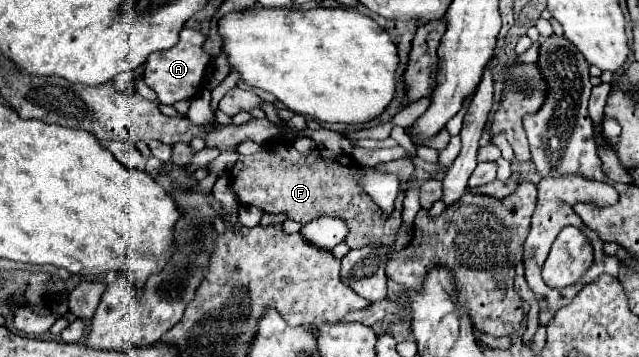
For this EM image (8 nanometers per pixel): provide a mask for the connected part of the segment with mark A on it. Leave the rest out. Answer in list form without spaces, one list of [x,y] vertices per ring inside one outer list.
[[[184,29],[180,33],[180,41],[166,51],[158,51],[154,55],[148,57],[146,61],[146,69],[144,69],[144,81],[150,89],[156,91],[160,103],[164,105],[174,105],[176,101],[182,99],[192,99],[204,85],[204,77],[208,71],[208,63],[210,63],[210,55],[202,49],[206,41],[206,35],[194,29]]]

